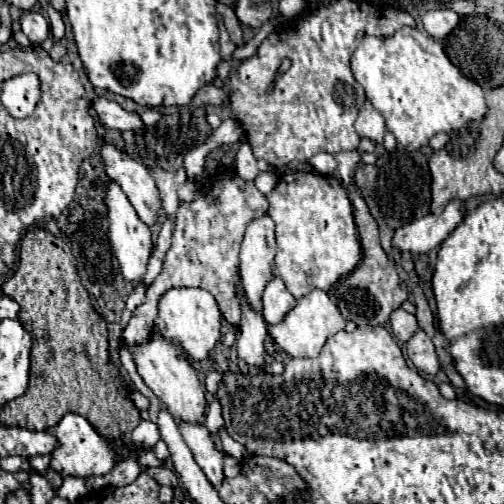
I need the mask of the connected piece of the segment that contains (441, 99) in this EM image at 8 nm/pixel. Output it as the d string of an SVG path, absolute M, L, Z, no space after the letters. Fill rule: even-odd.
M402 27L392 37L382 39L382 47L371 50L371 42L365 42L362 36L359 45L352 55L352 73L360 85L366 89L368 101L374 105L374 109L384 117L386 131L390 131L396 141L408 149L416 151L436 135L436 133L450 133L460 127L464 127L468 121L478 121L486 115L488 107L484 101L484 91L478 83L466 79L446 57L442 45L432 39L430 35L424 35L416 27Z

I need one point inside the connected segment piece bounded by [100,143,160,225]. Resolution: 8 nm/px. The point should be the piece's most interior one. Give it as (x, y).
(135, 180)

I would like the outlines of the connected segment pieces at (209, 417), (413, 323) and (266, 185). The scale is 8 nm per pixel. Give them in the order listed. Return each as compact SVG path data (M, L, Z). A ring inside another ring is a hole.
M214 399L214 401L210 403L208 413L206 413L206 421L204 421L204 423L206 423L208 431L214 435L214 439L216 439L216 447L222 449L220 439L218 439L218 429L224 425L224 419L222 419L222 405L220 405L218 399Z
M402 307L400 309L394 309L392 315L390 315L390 325L392 325L392 333L396 335L398 341L408 341L416 329L418 329L418 321L412 313L406 313Z
M260 173L260 175L254 179L256 187L258 187L264 195L268 195L268 193L274 189L276 181L278 181L278 177L276 177L276 175L270 175L270 173Z

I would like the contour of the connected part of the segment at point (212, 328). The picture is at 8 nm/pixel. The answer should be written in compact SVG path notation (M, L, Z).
M174 287L168 289L158 301L158 317L156 317L158 331L164 337L180 343L192 361L202 361L210 355L210 351L222 337L220 325L222 313L218 309L216 299L200 287Z

